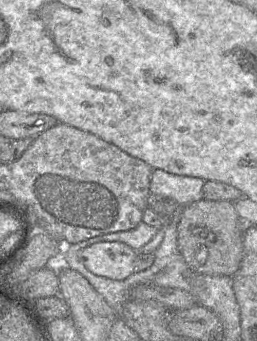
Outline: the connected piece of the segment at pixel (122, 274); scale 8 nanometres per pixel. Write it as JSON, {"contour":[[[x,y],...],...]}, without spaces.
{"contour":[[[119,241],[97,242],[79,252],[79,260],[87,270],[113,280],[124,280],[132,275],[136,257],[135,250]]]}

